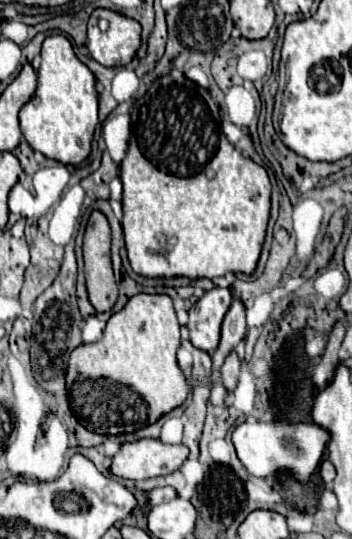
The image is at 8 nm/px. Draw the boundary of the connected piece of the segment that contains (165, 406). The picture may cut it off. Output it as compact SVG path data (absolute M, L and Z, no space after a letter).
M135 294L123 310L107 320L103 336L93 344L77 346L69 356L67 390L75 418L97 434L127 434L153 424L159 416L181 406L189 394L189 384L177 364L179 322L173 300L167 294Z

